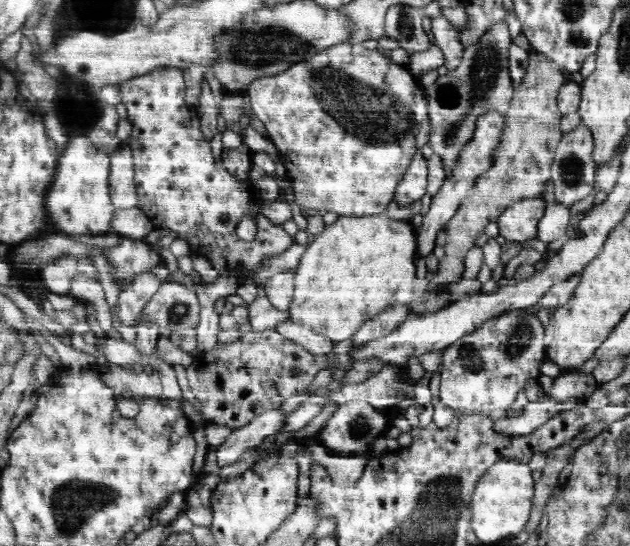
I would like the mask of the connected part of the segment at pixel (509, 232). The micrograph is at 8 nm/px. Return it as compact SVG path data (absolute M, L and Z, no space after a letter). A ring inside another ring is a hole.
M540 196L522 199L508 207L497 219L499 234L509 241L523 242L537 237L537 225L542 217L545 203Z

